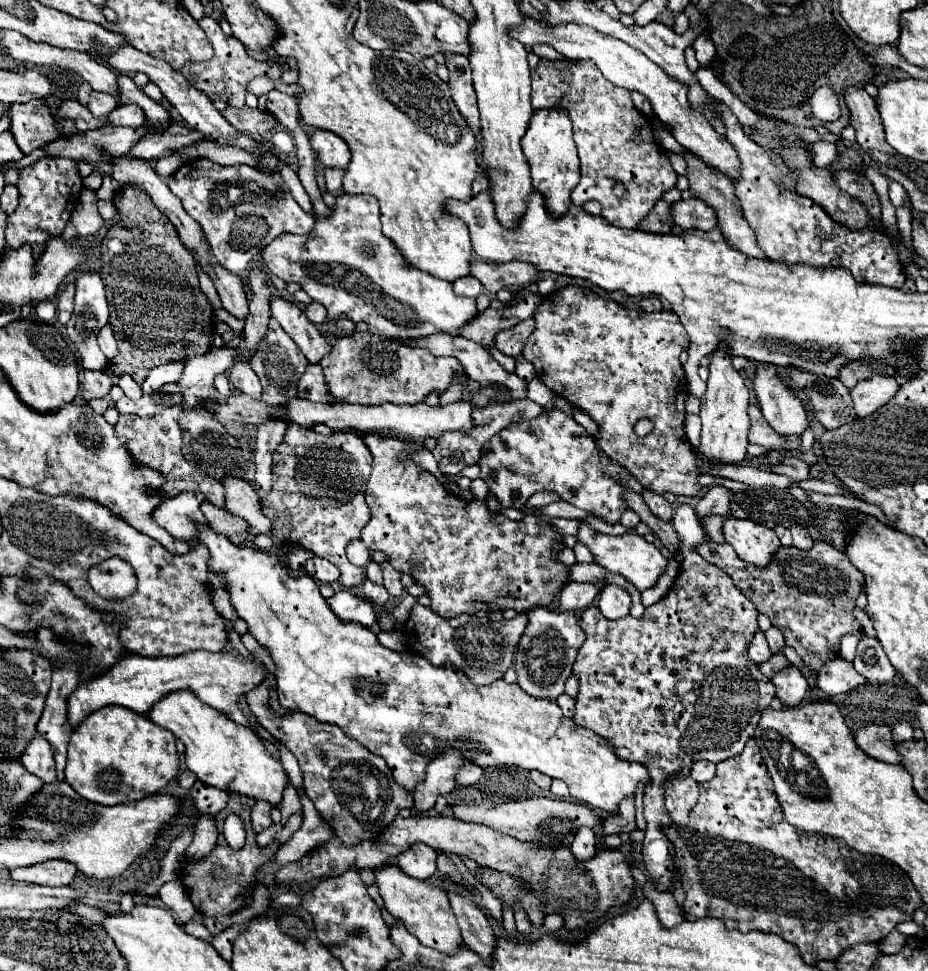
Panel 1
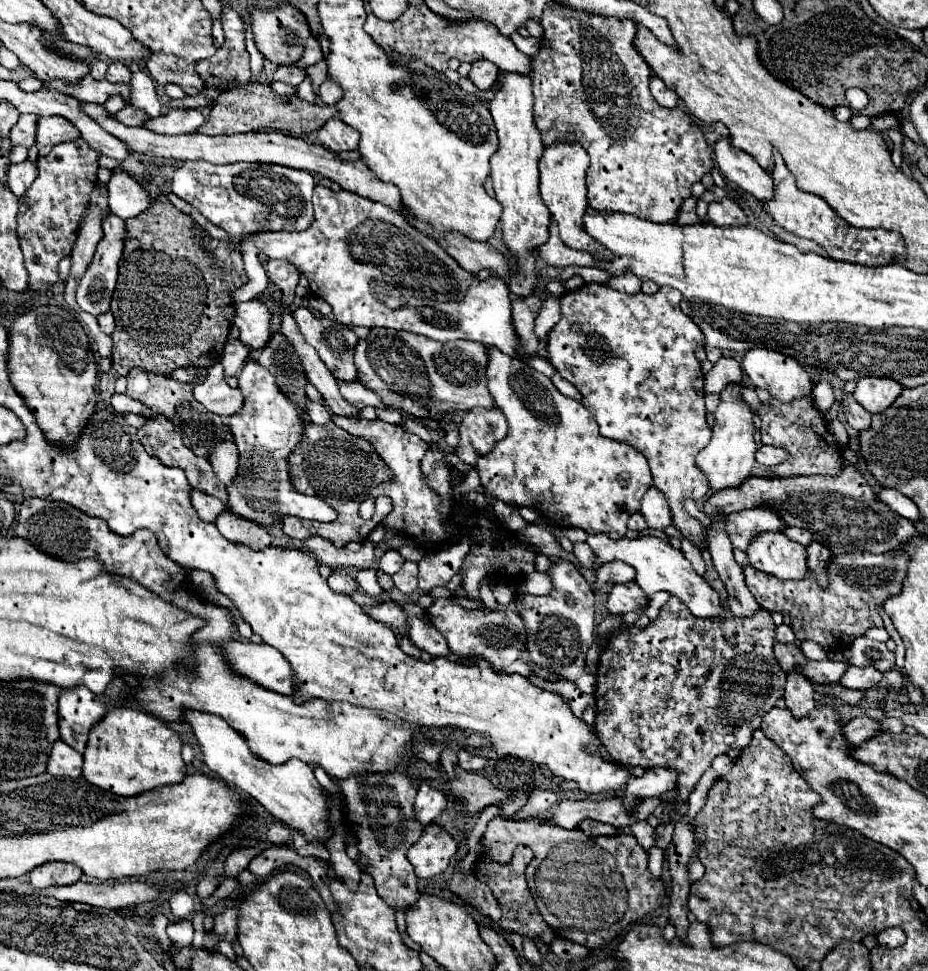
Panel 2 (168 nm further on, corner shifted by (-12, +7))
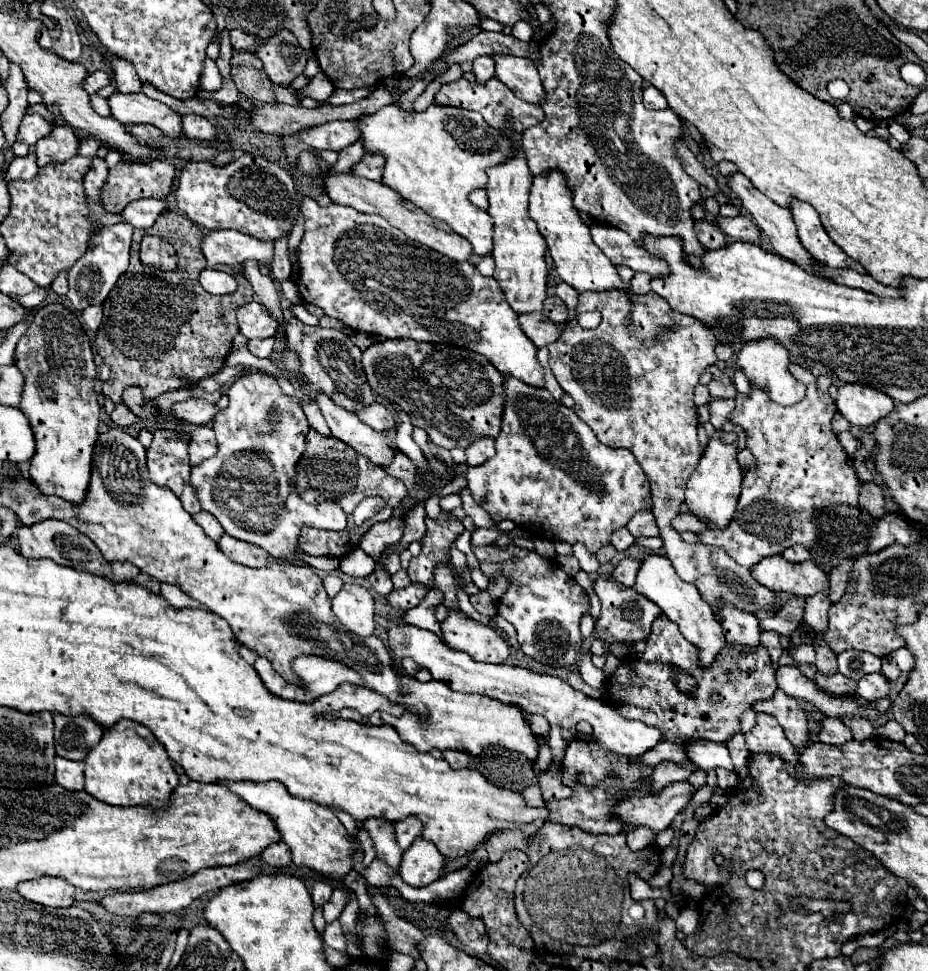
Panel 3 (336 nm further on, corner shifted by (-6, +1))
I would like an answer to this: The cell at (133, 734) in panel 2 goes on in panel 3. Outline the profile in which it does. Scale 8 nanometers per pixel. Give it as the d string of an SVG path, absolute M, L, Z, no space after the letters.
M120 719L116 725L108 727L100 743L94 745L84 759L84 789L108 805L168 805L170 793L178 785L178 773L164 745L160 745L156 737L150 737L152 731L128 719Z

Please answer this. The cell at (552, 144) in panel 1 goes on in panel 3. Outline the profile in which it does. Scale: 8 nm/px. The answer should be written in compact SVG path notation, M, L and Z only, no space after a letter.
M558 169L536 175L530 189L530 217L538 223L544 235L550 255L554 259L556 273L562 281L572 285L578 293L582 291L606 291L606 289L626 289L628 285L620 279L616 267L610 259L596 247L590 237L590 227L580 219L580 211L572 203L572 189Z

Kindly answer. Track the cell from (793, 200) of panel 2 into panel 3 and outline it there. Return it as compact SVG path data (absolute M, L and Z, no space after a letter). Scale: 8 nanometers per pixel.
M792 199L790 211L792 211L794 223L798 227L798 239L814 259L826 263L828 267L844 269L844 267L852 265L858 273L866 273L860 263L850 263L848 255L828 237L826 229L820 223L820 217L812 205Z

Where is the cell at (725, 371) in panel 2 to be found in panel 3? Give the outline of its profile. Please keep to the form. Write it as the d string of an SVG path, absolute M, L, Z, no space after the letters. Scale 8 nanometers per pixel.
M696 385L693 401L696 407L708 404L708 401L710 401L710 391L708 391L706 385Z

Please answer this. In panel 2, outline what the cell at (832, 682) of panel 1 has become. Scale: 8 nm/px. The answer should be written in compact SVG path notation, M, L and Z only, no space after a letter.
M850 667L850 671L846 671L846 675L840 679L840 685L848 689L866 691L866 689L876 687L882 677L884 675L874 667Z

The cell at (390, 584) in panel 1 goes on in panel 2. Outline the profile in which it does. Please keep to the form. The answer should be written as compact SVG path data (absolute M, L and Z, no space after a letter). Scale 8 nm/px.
M406 561L406 563L400 567L400 571L396 571L396 573L392 575L392 579L394 579L396 587L398 587L402 593L406 593L406 595L414 593L414 591L418 589L418 565Z

